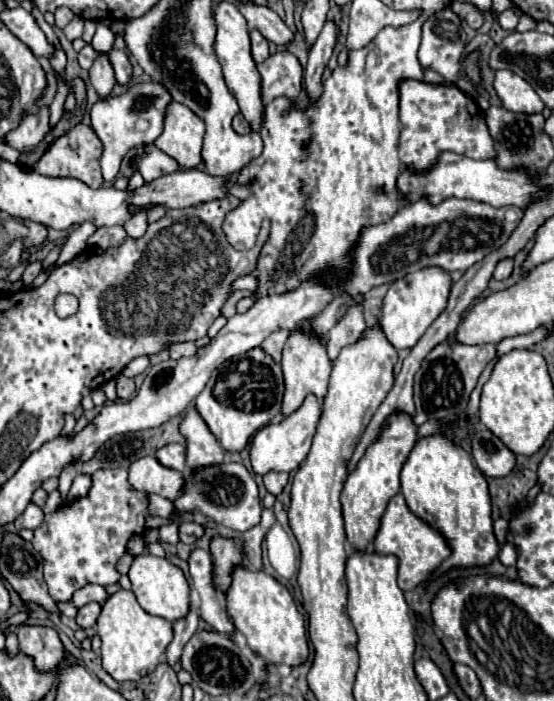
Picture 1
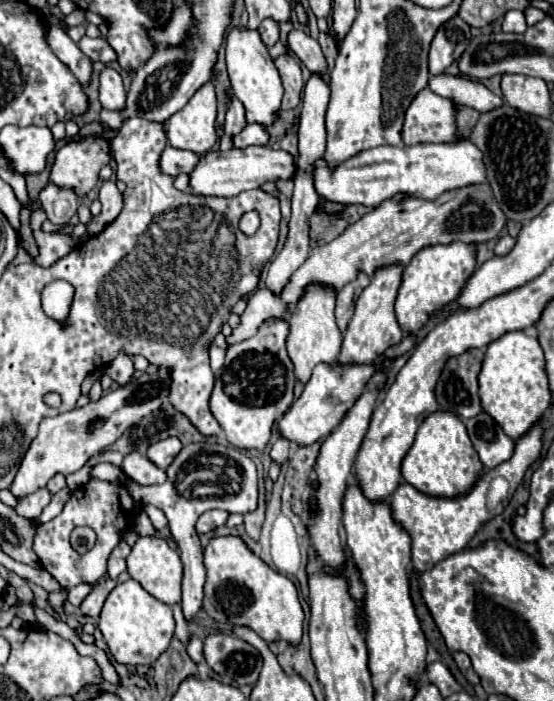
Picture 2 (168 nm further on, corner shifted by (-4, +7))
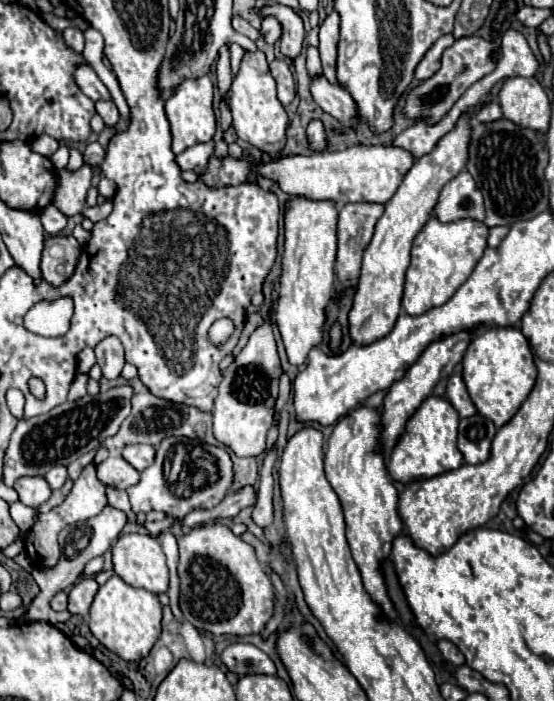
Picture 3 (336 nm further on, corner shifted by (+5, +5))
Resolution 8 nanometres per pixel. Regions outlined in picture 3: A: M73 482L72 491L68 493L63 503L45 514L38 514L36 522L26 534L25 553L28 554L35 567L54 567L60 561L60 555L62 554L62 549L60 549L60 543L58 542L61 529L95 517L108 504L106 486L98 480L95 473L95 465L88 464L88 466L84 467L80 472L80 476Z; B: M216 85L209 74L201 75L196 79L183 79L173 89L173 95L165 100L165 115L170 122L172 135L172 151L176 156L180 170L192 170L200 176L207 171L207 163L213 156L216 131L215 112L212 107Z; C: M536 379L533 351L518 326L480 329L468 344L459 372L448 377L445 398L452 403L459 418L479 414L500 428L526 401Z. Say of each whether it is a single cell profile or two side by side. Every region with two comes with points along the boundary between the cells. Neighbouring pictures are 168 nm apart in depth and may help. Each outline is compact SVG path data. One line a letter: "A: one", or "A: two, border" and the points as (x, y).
A: one
B: two, border (211, 140), (193, 144), (177, 155)
C: two, border (459, 371), (467, 392), (477, 413)

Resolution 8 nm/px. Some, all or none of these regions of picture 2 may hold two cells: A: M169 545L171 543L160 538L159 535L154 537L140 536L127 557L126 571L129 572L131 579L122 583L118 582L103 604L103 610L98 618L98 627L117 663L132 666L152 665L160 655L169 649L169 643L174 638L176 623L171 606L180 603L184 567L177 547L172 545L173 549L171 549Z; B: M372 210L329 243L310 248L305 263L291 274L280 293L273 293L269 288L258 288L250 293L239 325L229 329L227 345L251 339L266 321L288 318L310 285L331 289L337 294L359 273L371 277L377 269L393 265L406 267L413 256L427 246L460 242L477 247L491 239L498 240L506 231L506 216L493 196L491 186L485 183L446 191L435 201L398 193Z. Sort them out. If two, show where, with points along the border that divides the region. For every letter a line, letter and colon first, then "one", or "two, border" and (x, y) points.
A: two, border (131, 578), (134, 578), (152, 596), (170, 606)
B: one

